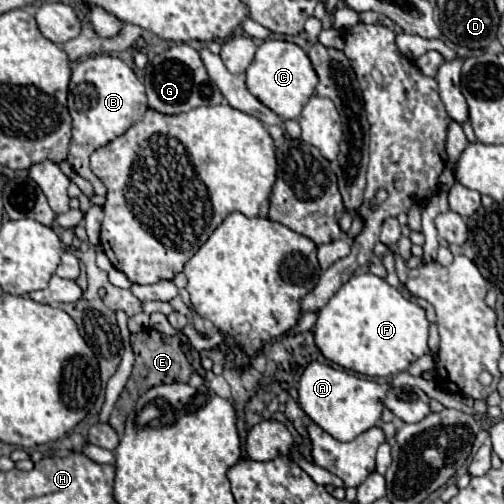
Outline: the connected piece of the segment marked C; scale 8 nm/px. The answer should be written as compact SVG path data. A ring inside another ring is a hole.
M265 39L253 57L253 63L247 67L245 77L249 93L255 95L265 107L269 107L283 121L299 117L303 105L315 93L317 85L317 75L311 67L307 53L295 43L283 39Z

